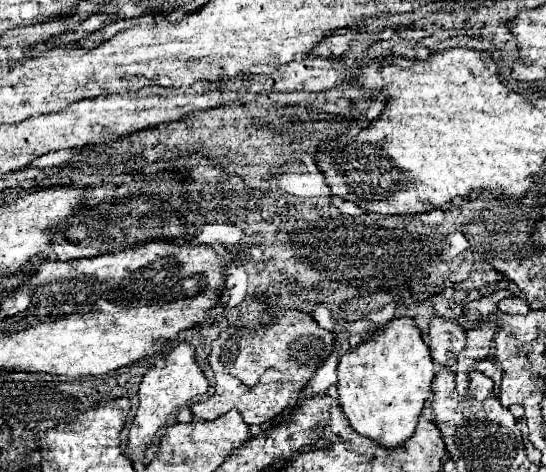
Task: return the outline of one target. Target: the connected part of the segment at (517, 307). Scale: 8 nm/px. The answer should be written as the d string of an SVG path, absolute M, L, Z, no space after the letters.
M511 296L511 298L503 298L499 302L499 310L503 314L527 314L529 312L529 306L523 298L517 298L517 296Z

